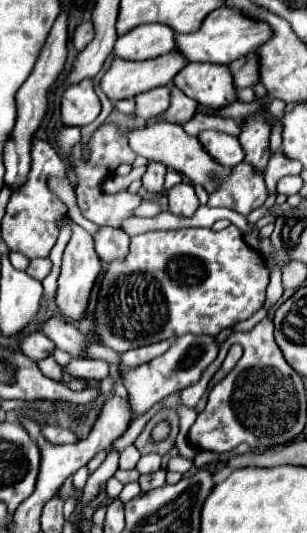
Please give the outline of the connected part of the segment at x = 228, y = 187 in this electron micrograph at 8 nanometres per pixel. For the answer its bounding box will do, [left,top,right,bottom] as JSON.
[207,162,267,216]

